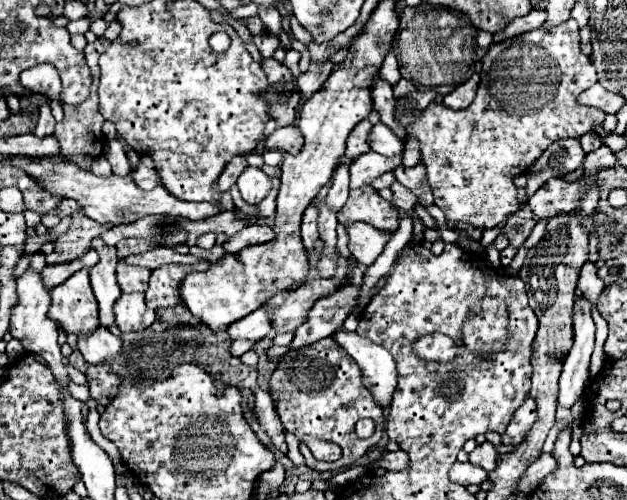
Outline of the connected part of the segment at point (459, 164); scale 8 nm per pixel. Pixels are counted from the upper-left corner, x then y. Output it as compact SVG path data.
M570 17L568 21L564 21L562 25L556 25L556 27L538 27L538 29L532 29L524 35L518 35L514 37L512 41L500 41L500 43L492 43L488 53L482 57L482 73L480 73L480 87L478 87L478 93L476 93L476 99L472 101L470 107L466 109L460 109L460 111L454 111L454 109L448 109L444 103L430 103L422 115L418 115L408 127L406 127L406 133L408 135L416 135L420 139L420 151L424 155L424 165L426 165L426 171L428 171L428 181L430 181L430 187L432 187L432 193L434 193L434 203L444 211L446 219L450 221L464 221L464 223L470 223L472 227L480 227L480 229L492 229L496 227L504 217L512 215L518 211L518 197L516 197L516 187L512 183L512 179L520 173L526 173L528 167L542 155L542 151L558 141L558 139L566 139L566 137L582 137L586 131L592 131L594 125L602 125L604 121L604 113L602 111L596 111L592 107L580 107L576 103L576 97L592 87L596 83L596 69L592 67L592 63L588 61L588 57L582 53L580 49L580 35L578 35L578 23L574 17Z

